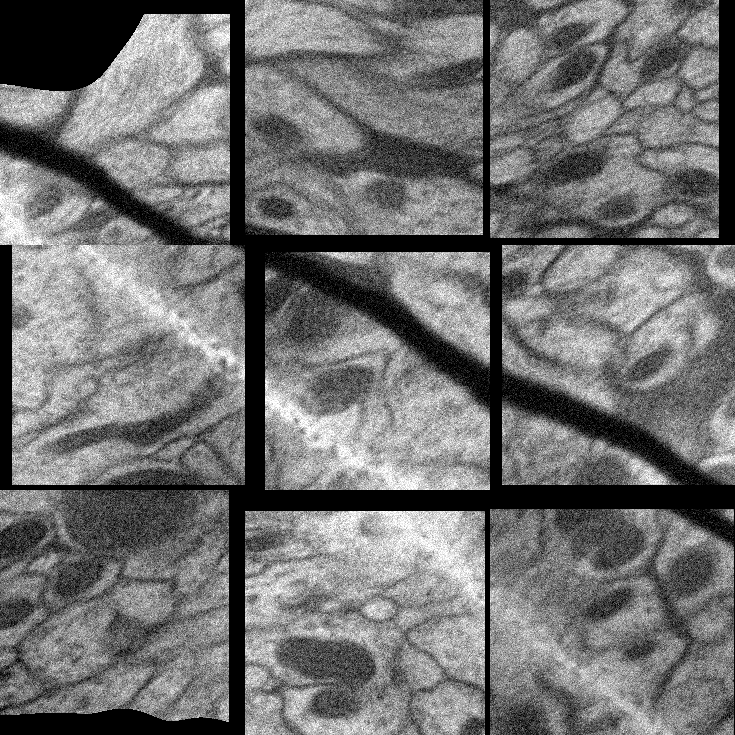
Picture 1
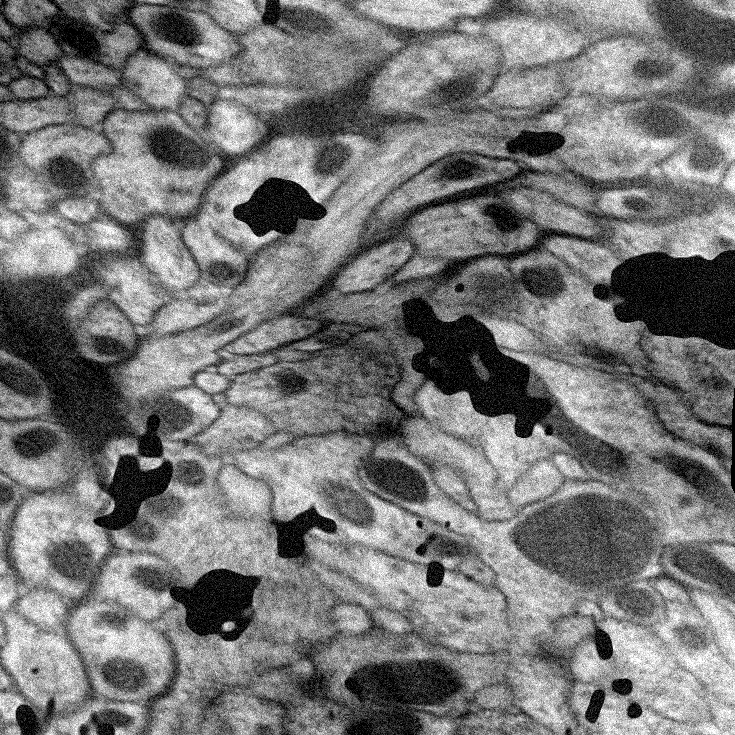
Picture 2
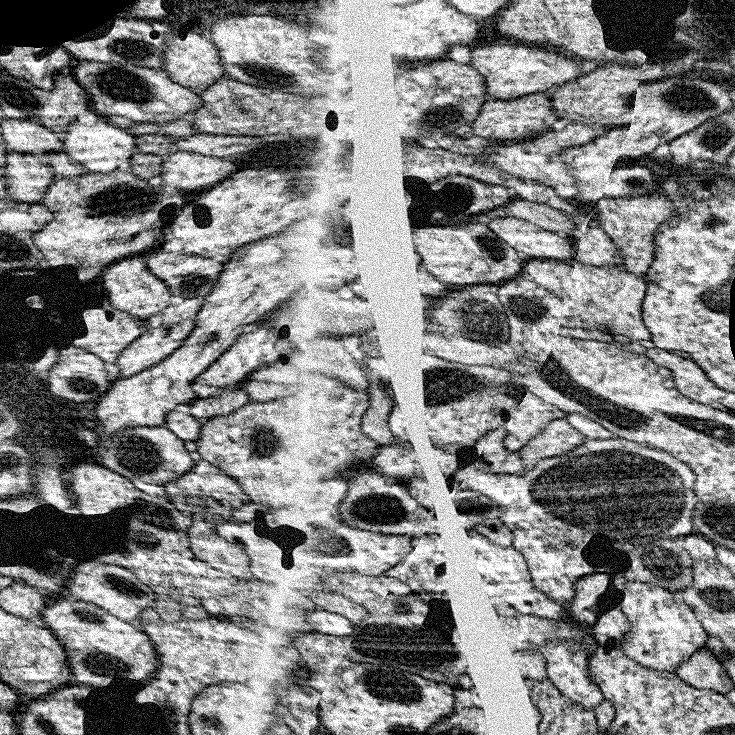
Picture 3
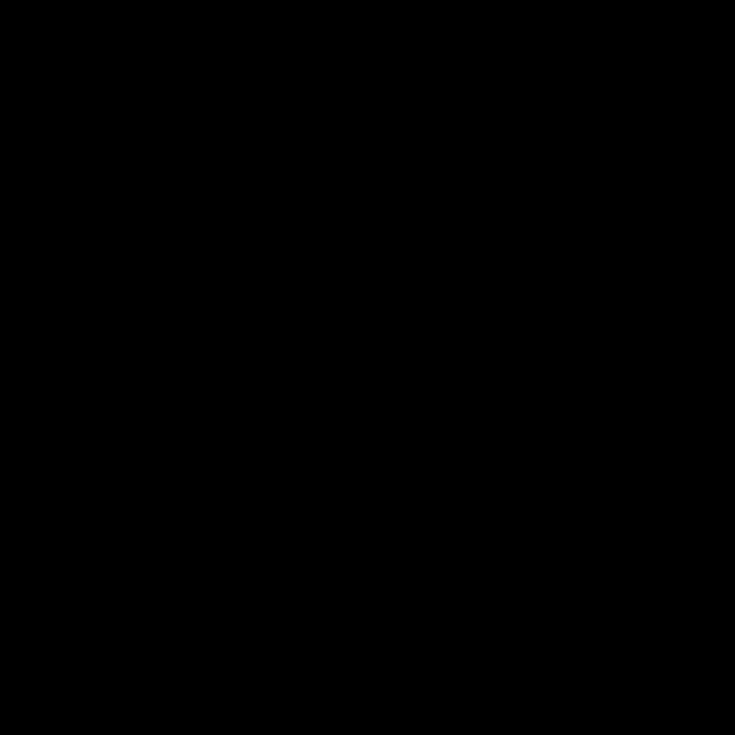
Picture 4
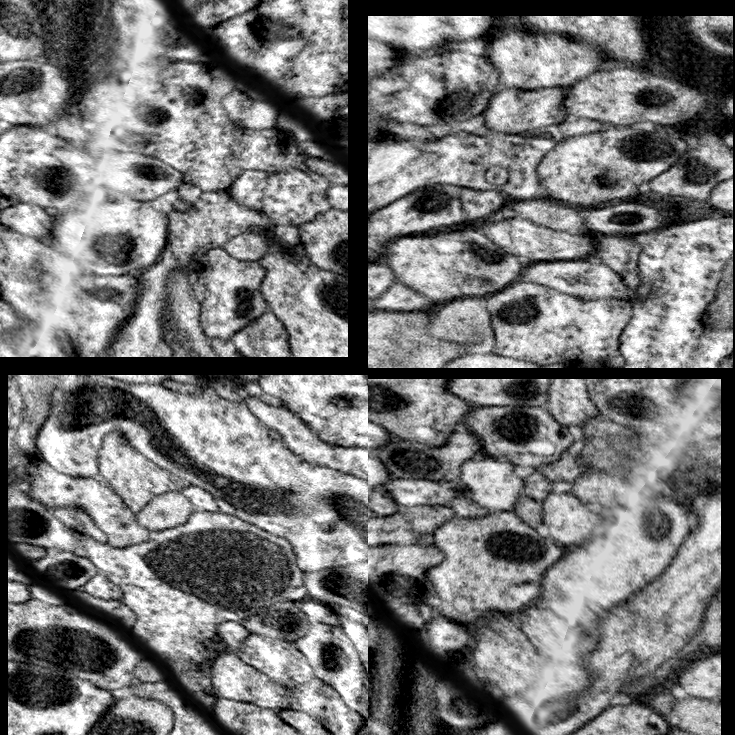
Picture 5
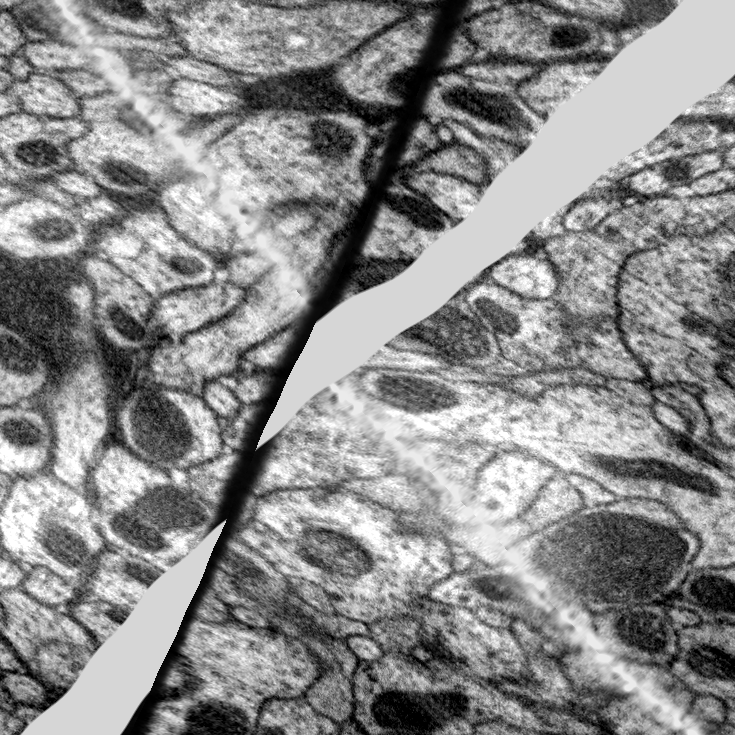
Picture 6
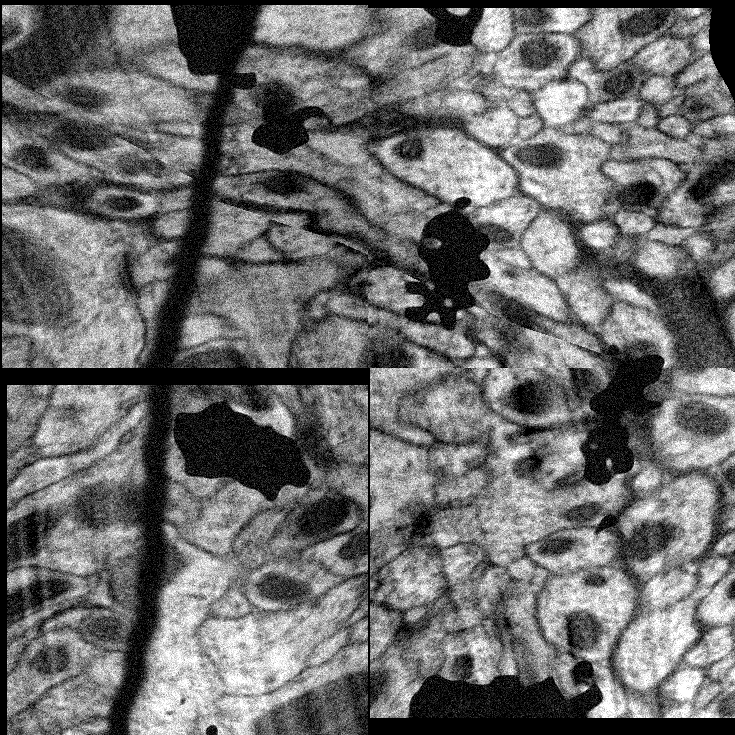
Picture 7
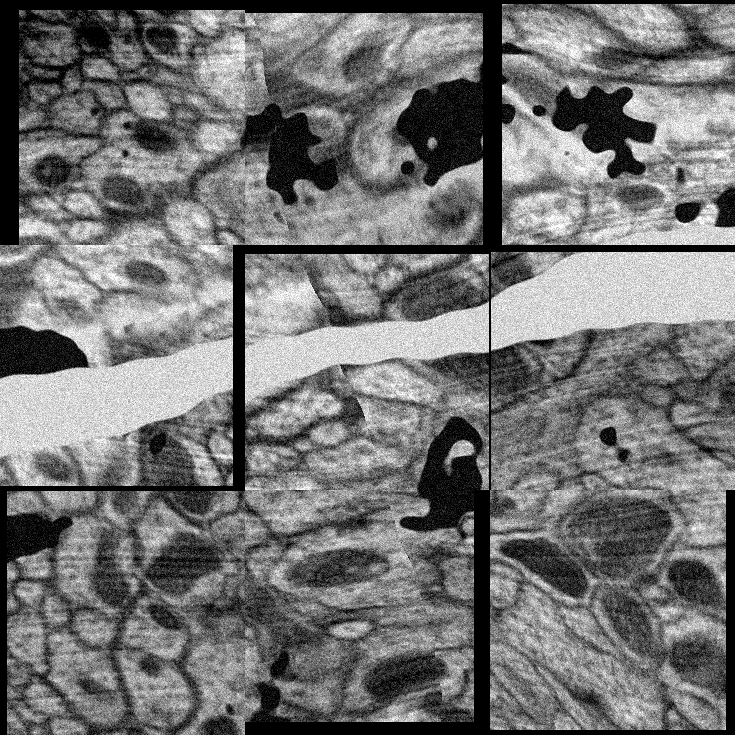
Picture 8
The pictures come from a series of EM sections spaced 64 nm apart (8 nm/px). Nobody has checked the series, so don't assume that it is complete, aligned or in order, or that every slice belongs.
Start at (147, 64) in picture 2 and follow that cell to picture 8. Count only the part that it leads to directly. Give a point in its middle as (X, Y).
(146, 101)

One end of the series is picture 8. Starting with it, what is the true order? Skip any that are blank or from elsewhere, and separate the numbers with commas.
8, 6, 1, 3, 2, 5, 7

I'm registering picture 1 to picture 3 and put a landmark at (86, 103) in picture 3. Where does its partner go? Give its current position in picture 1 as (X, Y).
(599, 80)

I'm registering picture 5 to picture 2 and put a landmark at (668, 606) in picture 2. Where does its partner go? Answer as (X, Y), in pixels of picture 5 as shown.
(314, 625)

